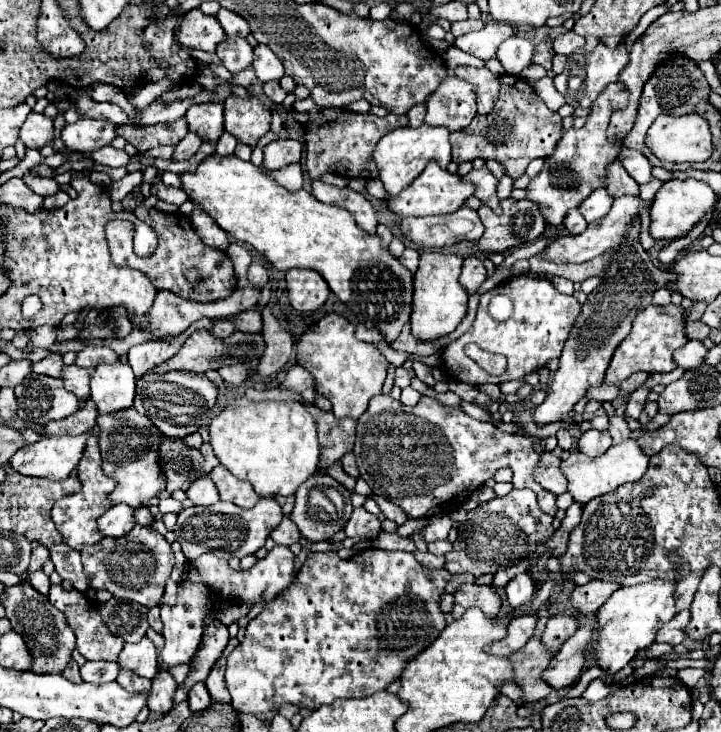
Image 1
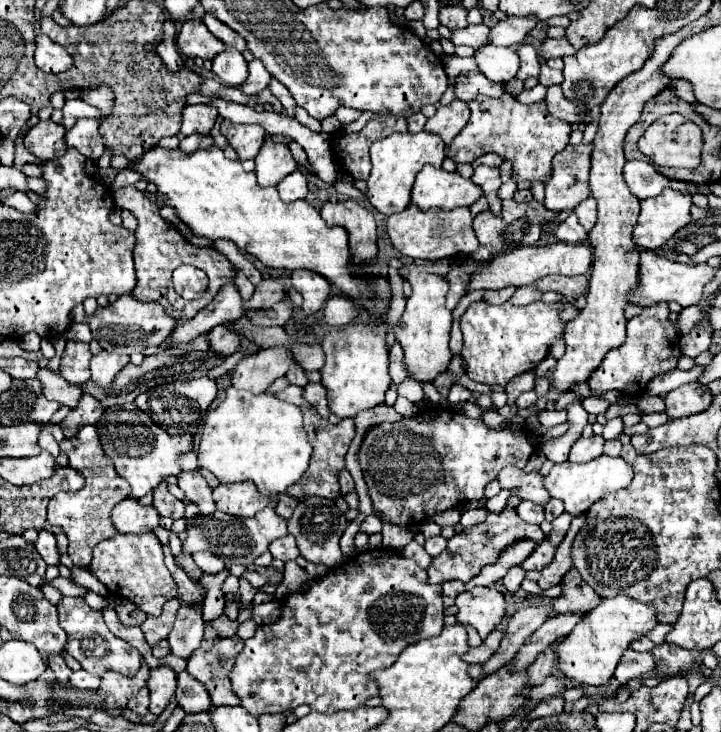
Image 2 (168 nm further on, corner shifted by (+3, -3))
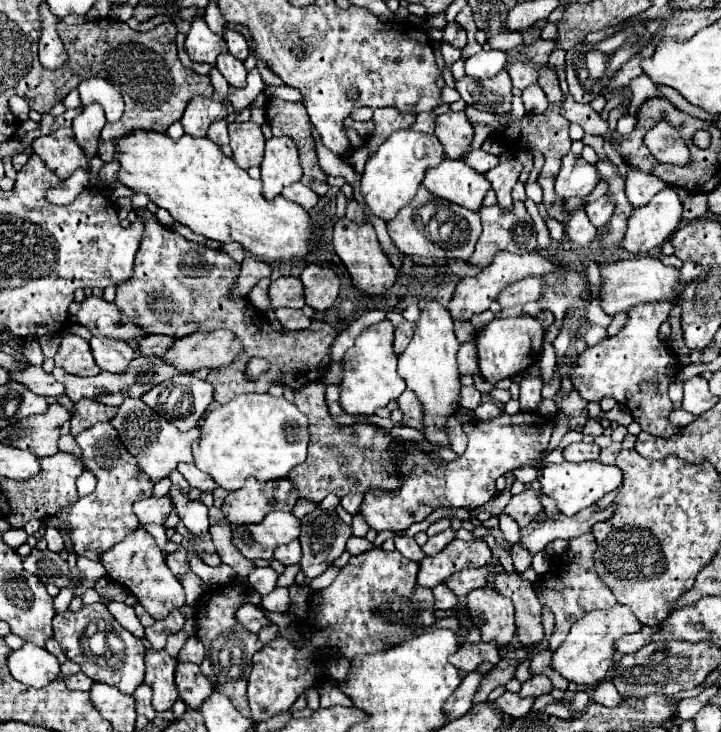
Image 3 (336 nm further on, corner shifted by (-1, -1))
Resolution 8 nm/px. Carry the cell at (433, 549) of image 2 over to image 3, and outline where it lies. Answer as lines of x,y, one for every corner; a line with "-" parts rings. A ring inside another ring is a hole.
446,529
446,531
430,537
430,539
426,541
426,545
422,547
422,551
424,551
426,555
436,555
436,553
440,553
454,537
456,537
456,531
454,531
454,529

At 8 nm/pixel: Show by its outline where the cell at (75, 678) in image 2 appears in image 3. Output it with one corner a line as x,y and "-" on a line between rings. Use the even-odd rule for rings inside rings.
76,673
76,675
66,677
66,685
68,685
72,691
90,691
92,683
94,683
94,681
92,681
88,675
84,675
84,673

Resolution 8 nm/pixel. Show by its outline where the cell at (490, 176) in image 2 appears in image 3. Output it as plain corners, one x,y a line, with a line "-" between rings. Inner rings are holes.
508,159
504,163
500,163
498,167
490,169
486,173
486,179
492,183
492,189
496,191
498,197
498,205
502,209
510,209
512,207
512,189
518,183
518,177
522,173
522,163
516,159

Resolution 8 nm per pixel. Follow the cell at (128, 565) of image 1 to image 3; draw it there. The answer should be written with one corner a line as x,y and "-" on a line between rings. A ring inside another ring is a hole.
138,527
138,531
128,535
122,543
112,547
108,553
104,553
100,563
106,567
106,573
110,575
110,579
126,587
132,595
136,595
138,601
154,619
166,619
172,609
178,609
184,605
184,587
170,573
166,565
166,555
158,549
154,537
142,527

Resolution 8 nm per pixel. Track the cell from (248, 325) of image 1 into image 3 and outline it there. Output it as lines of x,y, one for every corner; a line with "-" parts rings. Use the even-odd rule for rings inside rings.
218,329
218,331
212,331
212,333
194,333
190,337
184,337
184,339
178,339
164,355
162,359
176,367
176,371
180,373
194,373
202,367
210,367
210,369
220,369
220,367
226,367
228,363
234,363
236,361
236,355
242,353
242,343
236,339
236,335
232,335
232,331
226,331
226,329

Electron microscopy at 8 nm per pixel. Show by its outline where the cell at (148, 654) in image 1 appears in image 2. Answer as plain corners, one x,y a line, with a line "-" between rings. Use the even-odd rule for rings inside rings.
142,659
142,665
140,665
138,673
132,675
132,677
124,677
120,673
108,671
108,673
102,675
100,691
102,693
112,693
114,699
116,699
116,703
118,703
118,709
122,709
122,707
126,707
128,699
134,697
138,693
138,689
146,685
148,673
150,673
150,667
146,665
144,659

